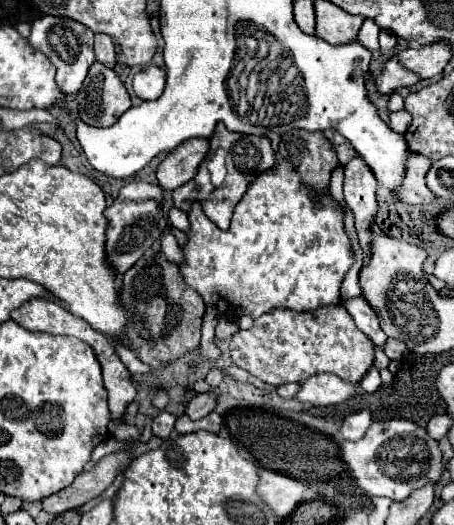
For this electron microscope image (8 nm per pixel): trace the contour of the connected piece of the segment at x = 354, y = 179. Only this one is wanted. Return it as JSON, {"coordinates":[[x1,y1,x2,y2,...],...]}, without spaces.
{"coordinates":[[354,157,350,163,346,163,344,169,344,199,348,207,356,215,356,229,360,237,360,245,364,249,364,263,370,259,370,225,376,215,376,177,366,167,364,159]]}

